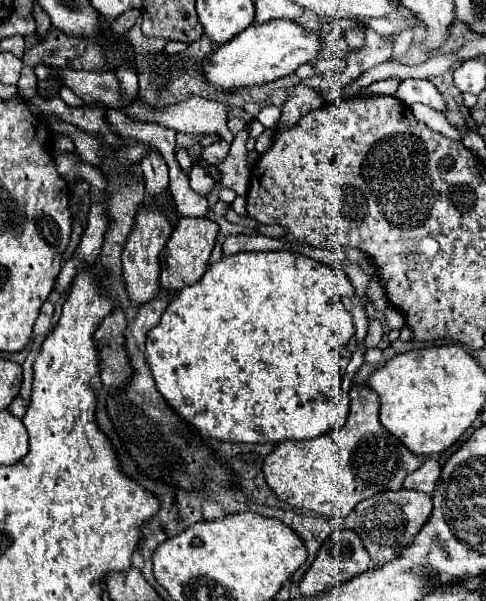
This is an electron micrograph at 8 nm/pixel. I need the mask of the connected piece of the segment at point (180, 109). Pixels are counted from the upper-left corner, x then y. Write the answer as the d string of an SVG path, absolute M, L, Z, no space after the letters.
M189 97L183 103L171 105L165 111L153 111L147 105L133 101L125 113L135 121L155 121L181 133L205 135L217 133L221 139L231 143L231 133L227 129L227 105L209 101L203 97Z

